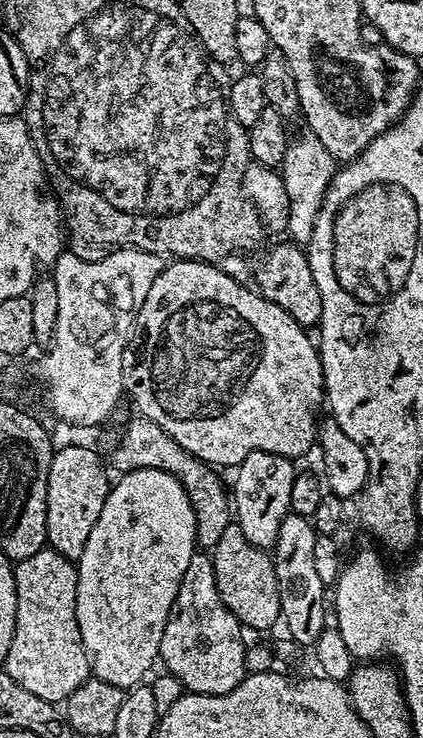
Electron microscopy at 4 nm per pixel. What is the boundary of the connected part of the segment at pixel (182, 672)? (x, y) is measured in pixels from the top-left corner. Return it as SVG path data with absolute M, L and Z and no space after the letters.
M198 550L190 558L190 566L186 566L186 574L182 574L182 582L178 586L178 594L174 598L174 606L170 610L170 619L166 622L166 630L160 643L160 660L171 675L177 676L188 692L200 692L204 696L217 696L234 690L244 681L245 633L242 631L240 619L224 605L218 594L218 586L214 582L214 566L212 557L207 551Z

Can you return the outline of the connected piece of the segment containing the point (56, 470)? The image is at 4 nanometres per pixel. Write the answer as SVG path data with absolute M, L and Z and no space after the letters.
M68 444L53 451L46 486L47 547L70 561L80 561L82 550L86 550L86 538L90 538L98 514L102 514L110 487L106 464L105 468L99 454L84 444Z

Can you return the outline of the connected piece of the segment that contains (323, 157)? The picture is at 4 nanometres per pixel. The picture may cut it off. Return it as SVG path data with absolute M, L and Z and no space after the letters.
M307 130L301 132L301 136L293 135L289 139L288 149L278 171L286 186L286 198L290 198L287 235L292 235L289 237L295 243L304 246L312 237L316 215L324 202L324 196L331 186L333 177L338 171L338 162L332 157L330 150L326 150L326 146L322 146L322 142L318 142L318 138L313 132Z

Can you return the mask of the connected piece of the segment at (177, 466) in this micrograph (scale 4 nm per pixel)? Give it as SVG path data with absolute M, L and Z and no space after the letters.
M136 414L133 420L124 428L124 433L120 436L120 441L116 444L116 449L112 452L111 467L117 468L117 473L133 472L143 468L153 468L174 474L178 482L186 490L190 498L190 506L194 506L194 518L196 519L196 543L201 549L210 550L222 538L222 530L230 523L230 492L220 481L221 473L211 464L205 464L194 454L190 454L158 422L150 418Z

